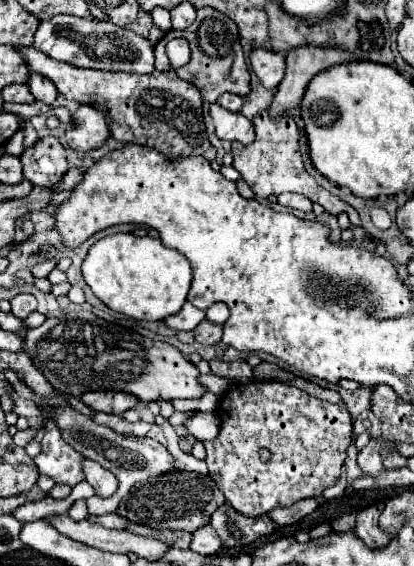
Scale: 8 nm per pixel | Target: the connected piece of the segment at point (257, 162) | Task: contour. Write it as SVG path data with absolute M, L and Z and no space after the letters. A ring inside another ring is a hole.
M263 110L253 118L253 124L255 124L255 132L257 132L255 142L249 146L245 146L241 142L233 142L231 154L233 154L233 168L241 174L241 178L251 186L251 190L259 198L267 198L271 194L279 196L281 192L297 192L297 194L307 196L313 202L319 202L333 216L337 216L341 212L349 212L351 222L355 226L359 226L357 212L351 206L347 206L341 198L337 198L337 196L329 194L325 188L321 188L315 182L315 178L305 170L305 164L303 164L303 158L299 152L299 128L291 116L271 120L267 110Z

